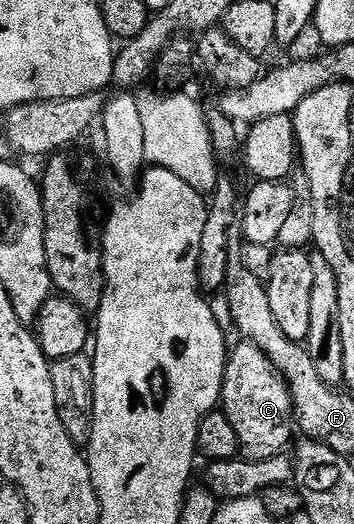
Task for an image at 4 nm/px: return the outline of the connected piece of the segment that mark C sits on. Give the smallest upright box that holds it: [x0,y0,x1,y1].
[220,340,295,461]

